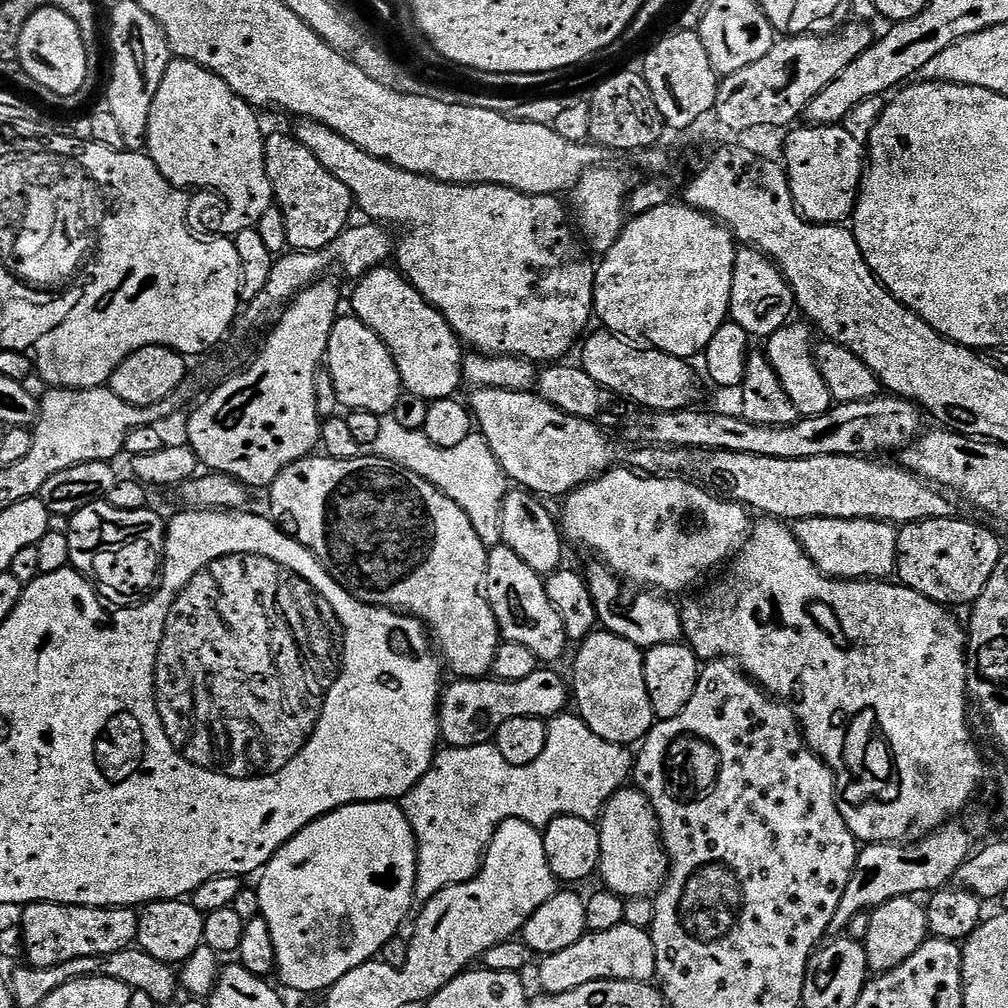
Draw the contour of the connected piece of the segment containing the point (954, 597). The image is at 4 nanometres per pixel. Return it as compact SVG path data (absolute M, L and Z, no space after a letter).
M938 518L903 525L896 533L895 575L905 588L914 590L935 604L971 606L982 594L994 566L1002 555L1000 540L988 528L968 520Z

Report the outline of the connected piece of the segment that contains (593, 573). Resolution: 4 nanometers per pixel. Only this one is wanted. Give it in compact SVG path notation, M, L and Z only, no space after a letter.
M593 563L593 568L586 572L586 579L590 586L590 594L594 598L596 607L596 619L607 631L618 634L630 642L634 642L642 650L654 646L666 646L667 644L679 644L684 640L684 627L680 621L681 609L671 604L669 597L657 594L652 590L641 591L641 596L632 600L628 608L628 616L620 609L620 584L621 577L605 568L603 564Z

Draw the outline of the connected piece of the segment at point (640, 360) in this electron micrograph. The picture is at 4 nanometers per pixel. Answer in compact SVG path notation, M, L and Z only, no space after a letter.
M599 330L592 337L589 335L579 349L579 363L606 390L615 392L625 401L633 400L644 410L669 412L687 408L693 403L696 392L696 376L692 373L691 363L677 356L659 352L656 348L633 346L625 342L615 332Z

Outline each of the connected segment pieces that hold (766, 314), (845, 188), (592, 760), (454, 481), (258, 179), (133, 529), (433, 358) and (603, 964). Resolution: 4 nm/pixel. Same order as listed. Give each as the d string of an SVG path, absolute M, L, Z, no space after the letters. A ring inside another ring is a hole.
M741 247L734 262L734 282L728 307L731 323L742 326L749 337L767 338L793 319L792 312L795 308L796 298L792 294L792 288L776 263L754 247Z
M825 124L823 126L807 126L791 129L788 141L784 144L783 167L788 174L788 185L800 215L811 224L839 224L851 221L852 213L856 211L856 199L860 197L860 185L866 171L866 148L844 129L844 126Z
M568 715L553 716L547 721L546 750L542 750L530 766L510 766L492 742L461 748L444 746L437 751L428 773L406 793L402 801L416 839L417 901L434 898L434 894L474 878L484 861L484 851L502 822L525 820L543 830L559 816L573 816L593 822L603 817L608 801L617 788L629 783L634 768L633 753L623 744L611 744L606 742L606 738L598 738L598 734L594 734L594 730L590 730L579 715Z
M389 414L380 417L378 442L374 445L374 452L418 474L418 478L426 478L426 482L446 494L446 498L462 506L466 518L470 518L485 548L495 548L501 543L502 502L510 491L510 481L498 458L494 458L494 450L490 450L484 436L470 435L459 446L434 446L434 442L426 438L423 430L406 430L406 426L399 424L398 418Z
M179 58L169 59L166 66L166 74L162 74L162 86L158 86L158 94L154 94L154 106L150 106L150 122L148 123L148 142L146 145L146 154L158 166L158 170L178 189L189 190L188 188L201 188L204 192L212 192L216 200L195 200L190 204L190 216L193 221L196 220L205 228L205 233L211 234L216 238L234 238L242 230L255 228L256 224L266 214L266 210L273 207L274 197L272 195L272 183L266 174L266 162L264 161L264 142L265 133L260 133L260 120L255 116L253 105L247 104L239 94L230 90L230 86L222 79L218 78L210 70L198 66L189 60Z
M103 499L90 506L82 506L82 510L78 510L67 521L70 565L81 576L88 577L101 601L112 606L132 606L143 601L159 585L164 566L166 520L165 517L162 518L158 513L152 511L151 507L138 510L118 510L110 506L107 499Z
M381 266L355 281L351 315L357 316L386 342L398 366L403 391L426 401L447 400L462 388L465 349L446 318L418 294L395 267ZM461 348L461 349L460 349Z
M623 923L614 930L588 932L574 946L558 950L558 954L543 957L540 963L540 984L547 994L562 994L565 990L575 990L585 982L599 980L647 980L656 975L656 955L651 931Z

